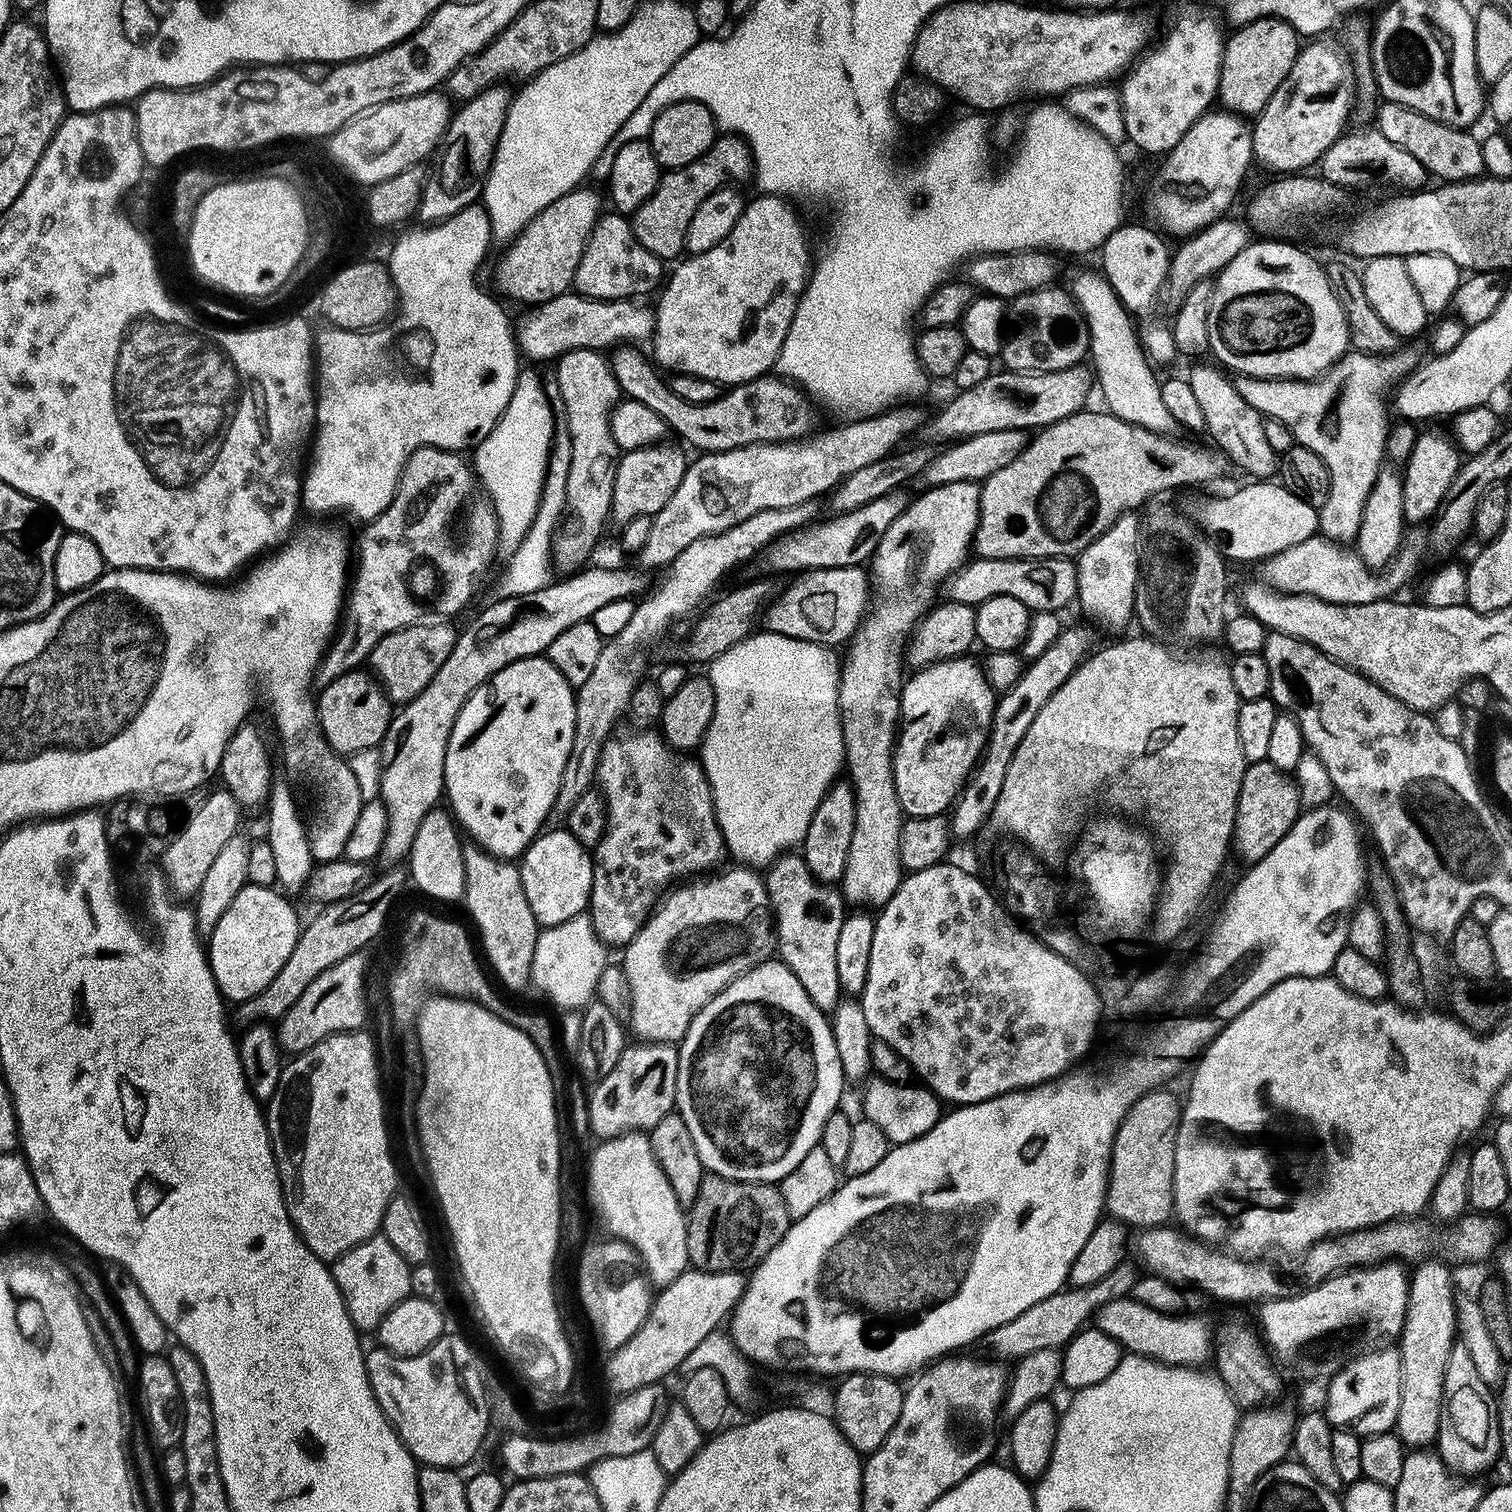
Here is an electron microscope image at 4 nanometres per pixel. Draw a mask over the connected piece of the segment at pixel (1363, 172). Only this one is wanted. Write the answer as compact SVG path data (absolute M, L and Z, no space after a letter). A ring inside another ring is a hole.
M1375 126L1356 128L1353 132L1348 130L1341 134L1334 142L1334 146L1330 146L1326 154L1322 154L1318 176L1319 179L1329 180L1344 190L1351 184L1366 179L1367 176L1373 176L1376 180L1385 176L1390 183L1402 188L1400 190L1420 190L1429 183L1427 180L1430 180L1430 173L1424 169L1422 162L1418 162L1418 158L1414 158L1414 154L1402 150L1402 146L1394 146L1394 142L1390 142L1386 134L1382 134Z

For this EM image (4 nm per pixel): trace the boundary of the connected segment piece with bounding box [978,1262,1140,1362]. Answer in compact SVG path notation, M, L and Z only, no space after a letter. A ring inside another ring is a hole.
M1121 1262L1106 1278L1091 1284L1089 1288L1068 1286L1050 1294L1050 1298L1042 1298L1042 1302L1034 1302L1034 1306L1030 1306L1030 1310L1022 1310L1018 1318L1010 1318L1010 1322L980 1337L978 1344L979 1347L984 1347L983 1355L997 1362L1017 1362L1036 1350L1063 1349L1064 1345L1093 1319L1094 1313L1102 1305L1106 1302L1125 1299L1131 1293L1140 1274L1128 1263Z

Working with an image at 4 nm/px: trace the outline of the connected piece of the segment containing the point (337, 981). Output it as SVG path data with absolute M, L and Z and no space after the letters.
M355 952L342 958L342 962L318 974L318 978L302 990L302 998L278 1021L280 1047L285 1053L299 1054L337 1032L359 1032L365 1027L368 1020L368 996L364 993L364 975L368 972L366 957L364 952Z

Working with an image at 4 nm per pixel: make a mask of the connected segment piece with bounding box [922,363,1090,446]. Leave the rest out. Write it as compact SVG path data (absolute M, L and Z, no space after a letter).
M1083 363L1075 364L1064 371L1016 372L993 371L993 374L970 390L959 391L933 419L923 425L922 436L927 443L944 446L957 438L977 436L979 433L1000 429L1039 430L1056 424L1066 417L1081 411L1090 392L1087 380L1090 374L1084 371Z

